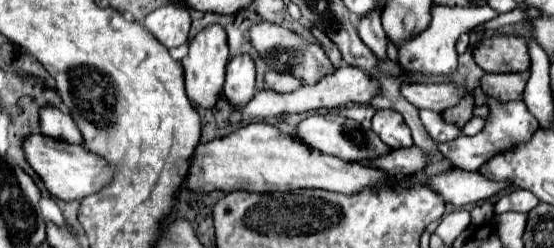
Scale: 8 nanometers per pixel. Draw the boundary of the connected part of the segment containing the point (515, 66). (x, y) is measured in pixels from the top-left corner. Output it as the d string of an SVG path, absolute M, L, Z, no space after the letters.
M494 35L474 51L474 61L486 73L522 73L530 69L528 43L522 37Z

